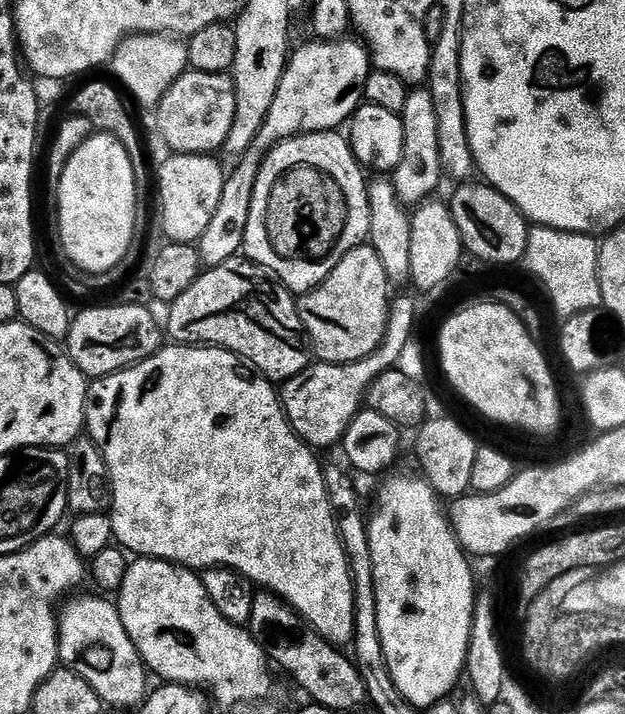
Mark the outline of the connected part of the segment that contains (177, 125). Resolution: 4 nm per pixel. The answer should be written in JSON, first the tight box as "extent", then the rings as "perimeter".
{"extent":[156,71,236,156],"perimeter":[[[184,71],[168,88],[163,89],[156,108],[156,128],[172,154],[202,156],[219,153],[234,124],[236,86],[231,75]]]}

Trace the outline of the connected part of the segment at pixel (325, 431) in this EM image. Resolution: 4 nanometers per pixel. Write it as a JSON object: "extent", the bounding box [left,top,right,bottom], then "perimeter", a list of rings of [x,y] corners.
{"extent":[280,362,362,450],"perimeter":[[[316,362],[316,365],[309,368],[283,383],[280,397],[284,415],[288,418],[288,425],[309,448],[321,450],[332,448],[335,444],[337,447],[362,408],[362,404],[348,404],[348,396],[354,398],[354,364]]]}

